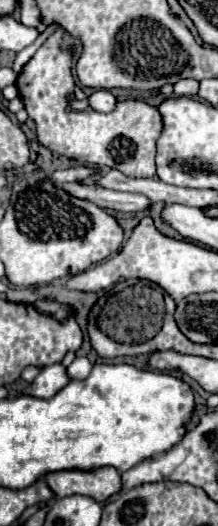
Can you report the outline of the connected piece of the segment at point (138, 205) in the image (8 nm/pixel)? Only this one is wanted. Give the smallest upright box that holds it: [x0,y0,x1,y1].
[62,182,150,214]

